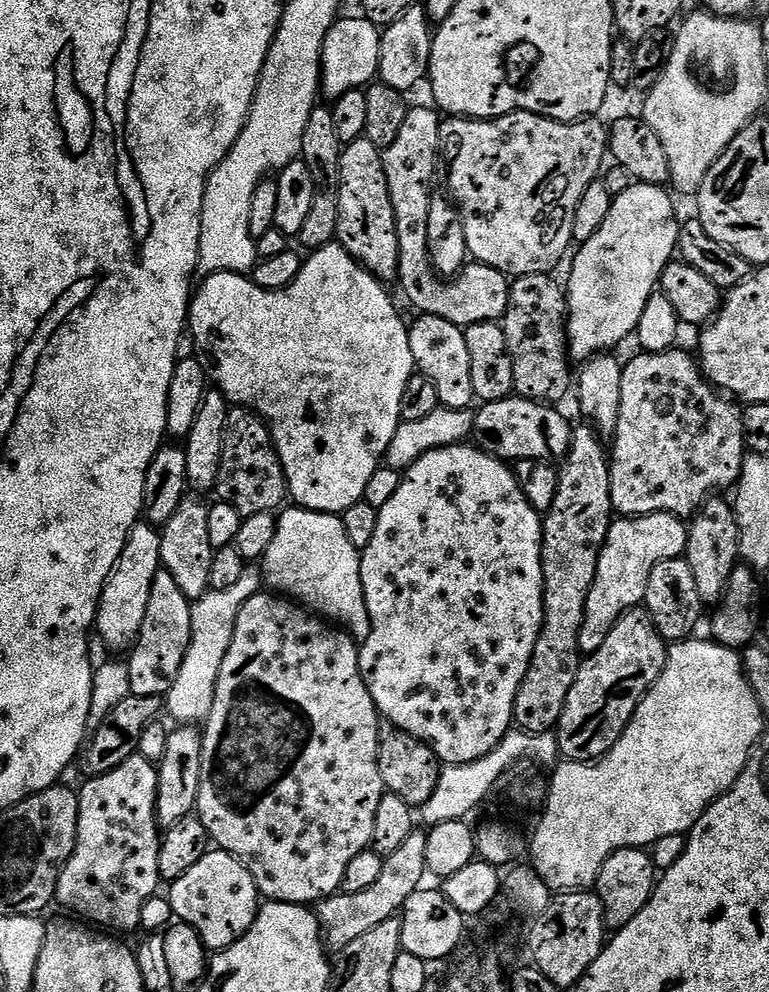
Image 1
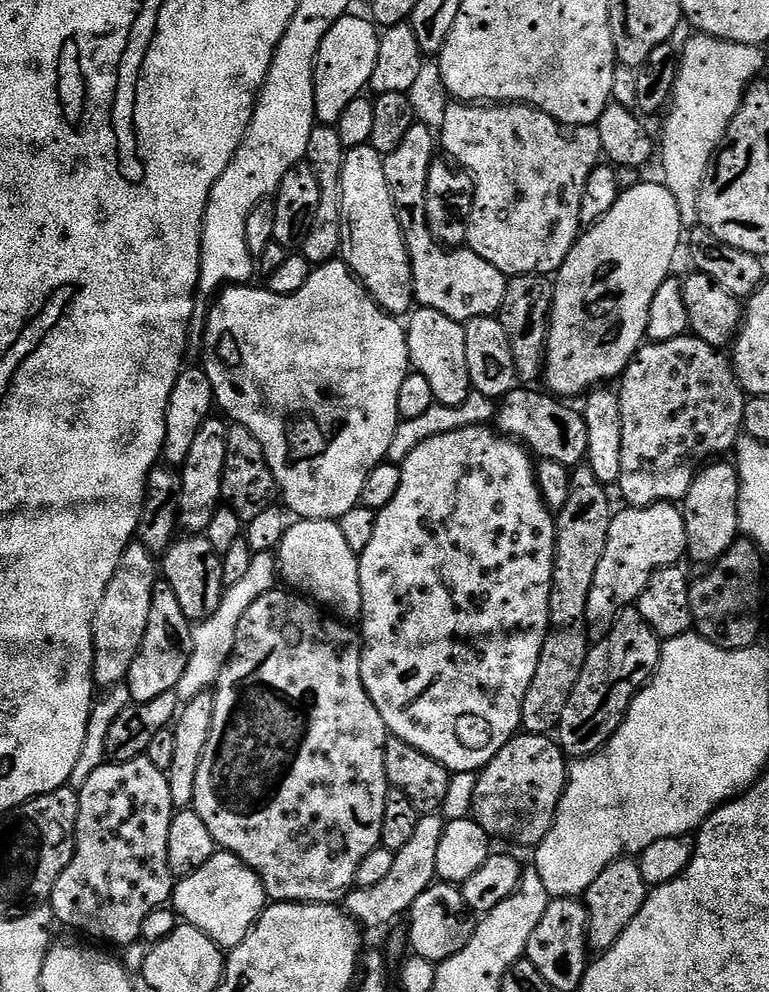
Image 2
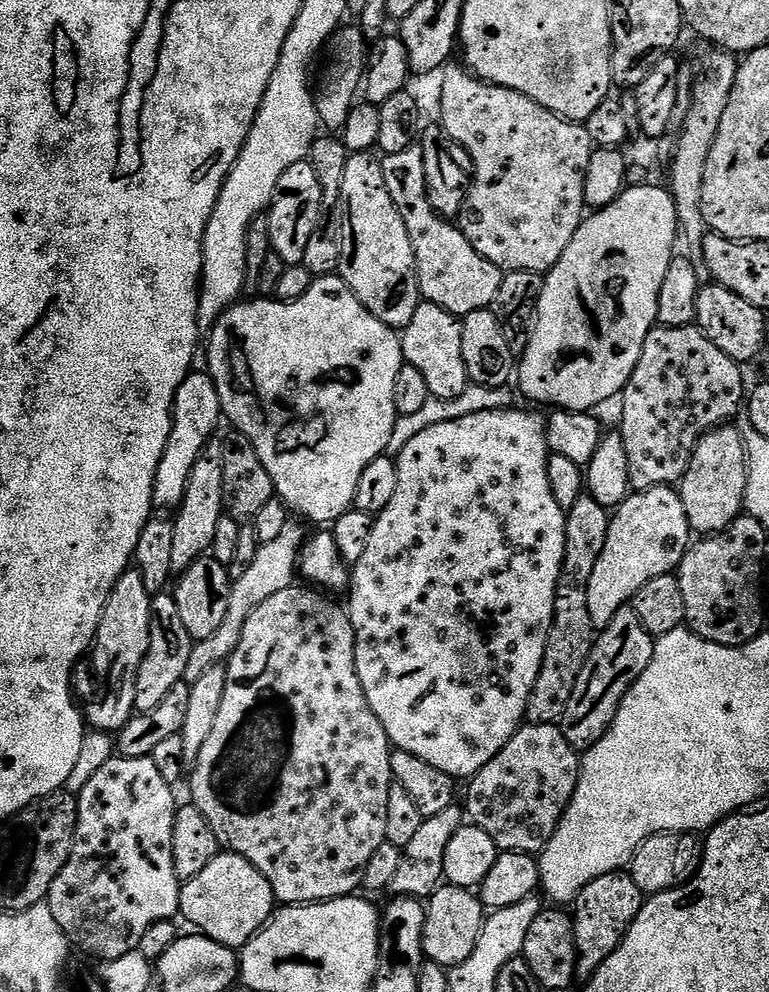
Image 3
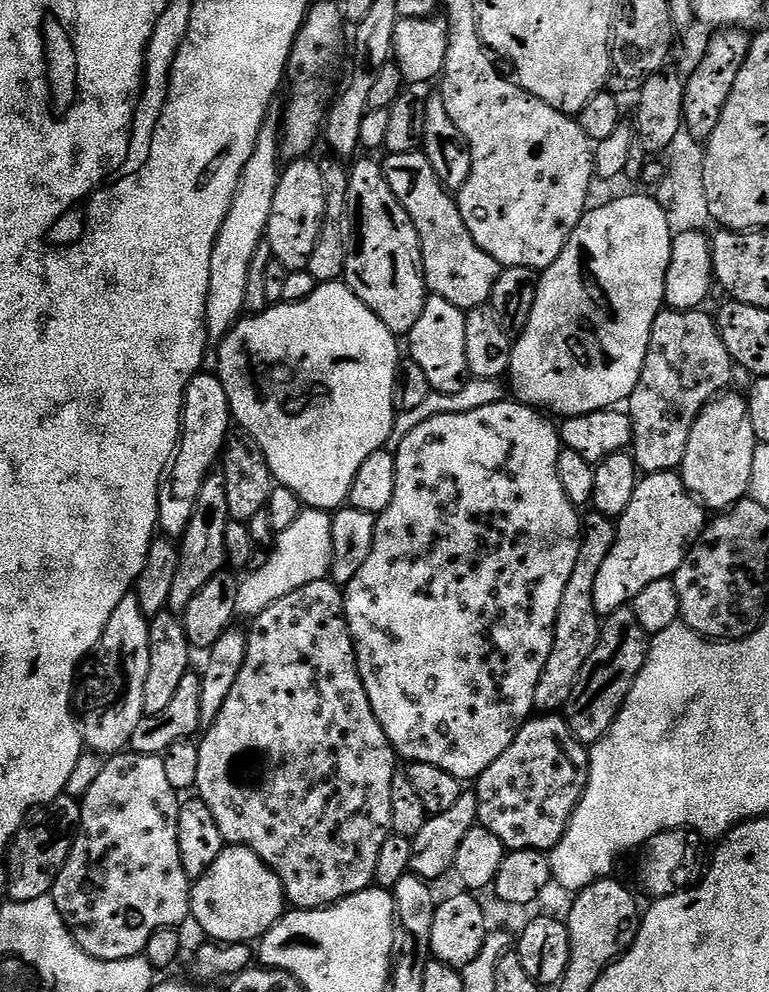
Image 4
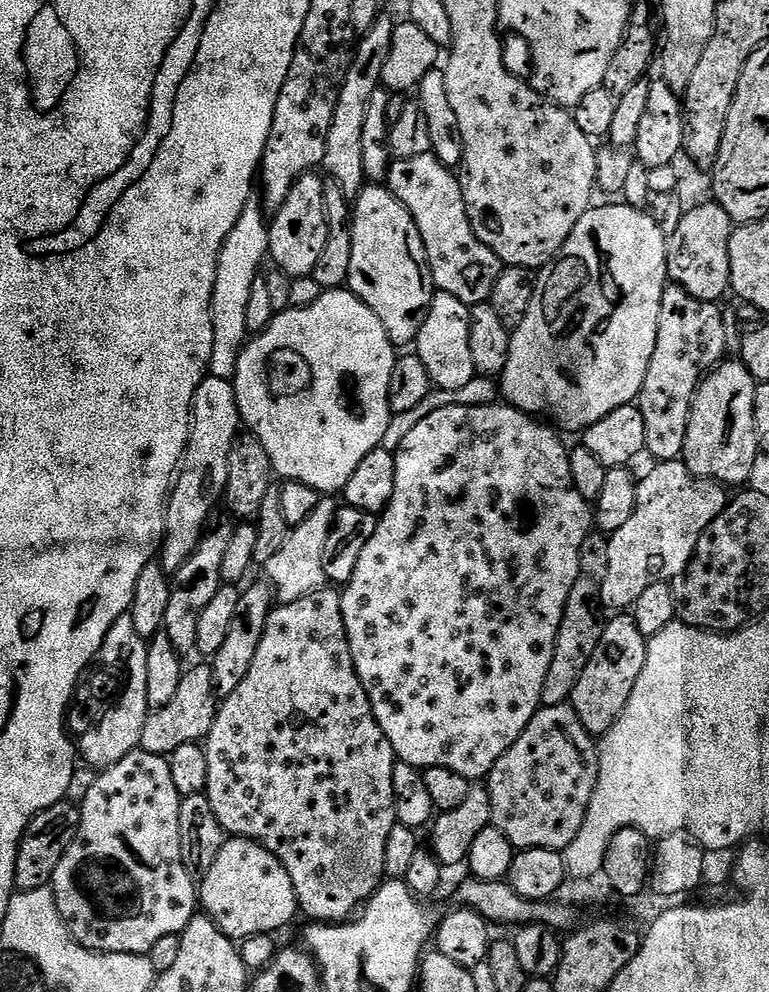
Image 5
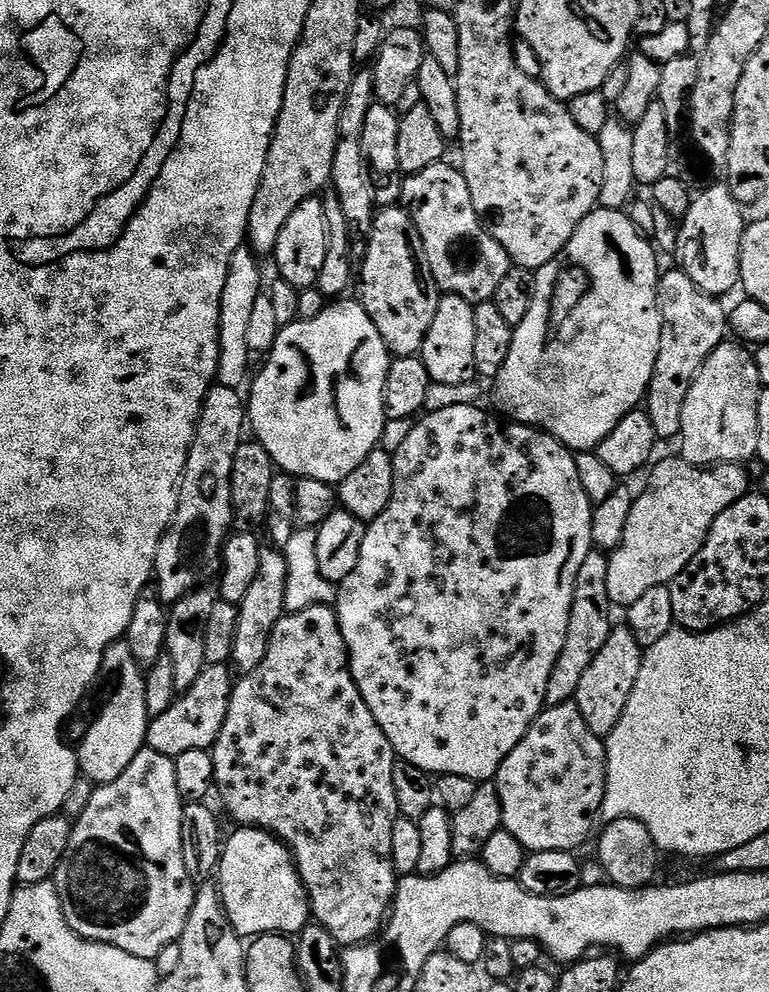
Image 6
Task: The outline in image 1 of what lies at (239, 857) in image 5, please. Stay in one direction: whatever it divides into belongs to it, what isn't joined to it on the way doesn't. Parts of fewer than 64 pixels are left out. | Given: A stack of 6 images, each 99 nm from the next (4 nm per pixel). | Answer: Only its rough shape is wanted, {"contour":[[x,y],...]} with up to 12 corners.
{"contour":[[210,850],[167,889],[205,949],[250,930],[262,897],[250,870]]}

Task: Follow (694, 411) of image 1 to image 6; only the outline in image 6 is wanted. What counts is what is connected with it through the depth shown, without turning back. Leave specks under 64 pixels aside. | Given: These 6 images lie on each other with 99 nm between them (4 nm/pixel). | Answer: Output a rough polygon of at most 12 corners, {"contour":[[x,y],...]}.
{"contour":[[682,270],[661,271],[662,342],[646,411],[675,441],[682,406],[730,316]]}

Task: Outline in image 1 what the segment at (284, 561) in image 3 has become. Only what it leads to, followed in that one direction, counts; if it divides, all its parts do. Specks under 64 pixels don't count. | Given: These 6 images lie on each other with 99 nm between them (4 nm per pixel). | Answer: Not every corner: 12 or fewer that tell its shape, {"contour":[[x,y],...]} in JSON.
{"contour":[[235,586],[193,603],[190,650],[166,697],[192,726],[212,713],[222,658],[242,606],[261,590]]}

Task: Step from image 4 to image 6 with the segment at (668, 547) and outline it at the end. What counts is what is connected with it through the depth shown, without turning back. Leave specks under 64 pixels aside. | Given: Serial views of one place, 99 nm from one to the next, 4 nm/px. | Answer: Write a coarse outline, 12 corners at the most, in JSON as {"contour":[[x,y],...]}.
{"contour":[[741,465],[651,469],[608,556],[628,609],[671,584],[718,514],[750,491]]}

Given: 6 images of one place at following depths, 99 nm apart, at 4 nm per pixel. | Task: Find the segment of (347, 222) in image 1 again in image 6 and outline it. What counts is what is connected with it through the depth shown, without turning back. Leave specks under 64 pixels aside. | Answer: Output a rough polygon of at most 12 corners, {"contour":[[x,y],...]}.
{"contour":[[403,207],[372,219],[358,302],[415,356],[442,295]]}

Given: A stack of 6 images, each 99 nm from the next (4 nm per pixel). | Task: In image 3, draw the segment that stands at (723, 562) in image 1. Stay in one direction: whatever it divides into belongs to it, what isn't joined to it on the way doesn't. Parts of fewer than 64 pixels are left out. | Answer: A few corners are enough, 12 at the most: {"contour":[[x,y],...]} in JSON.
{"contour":[[739,427],[700,437],[679,482],[689,529],[726,530],[745,511]]}

